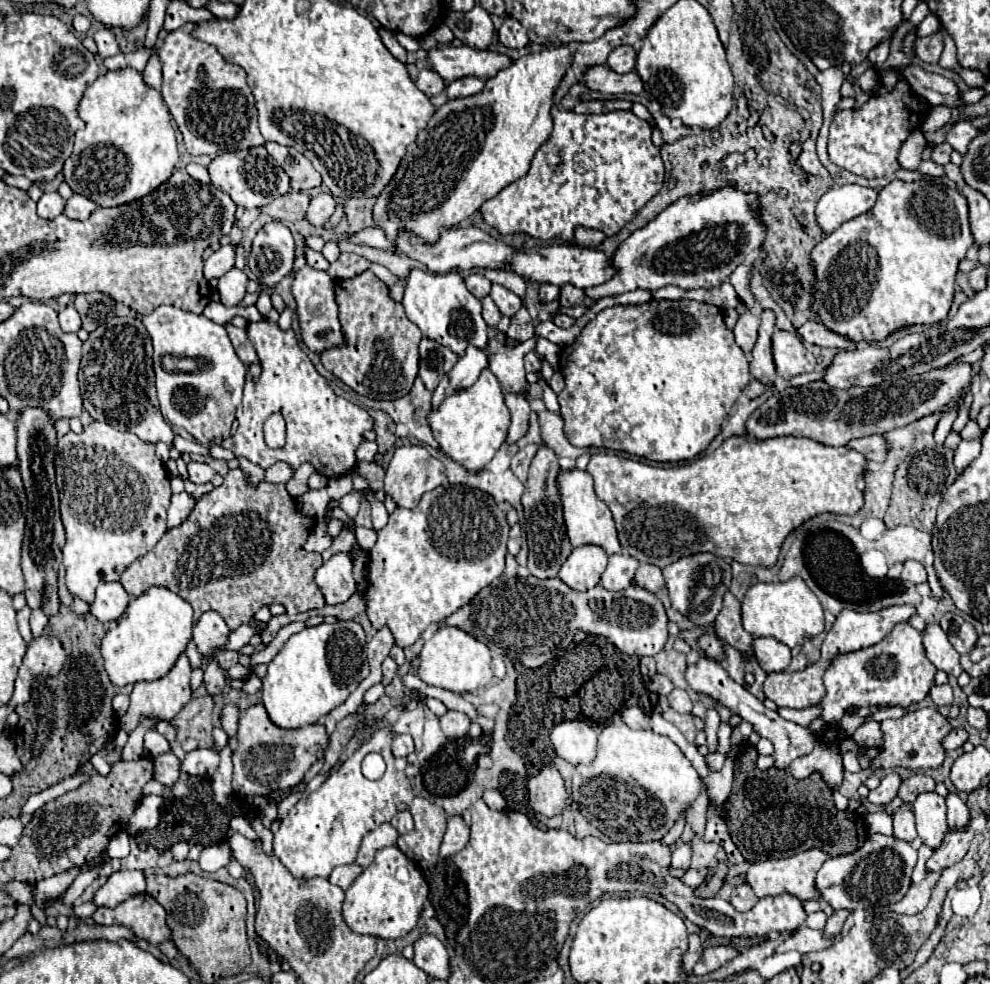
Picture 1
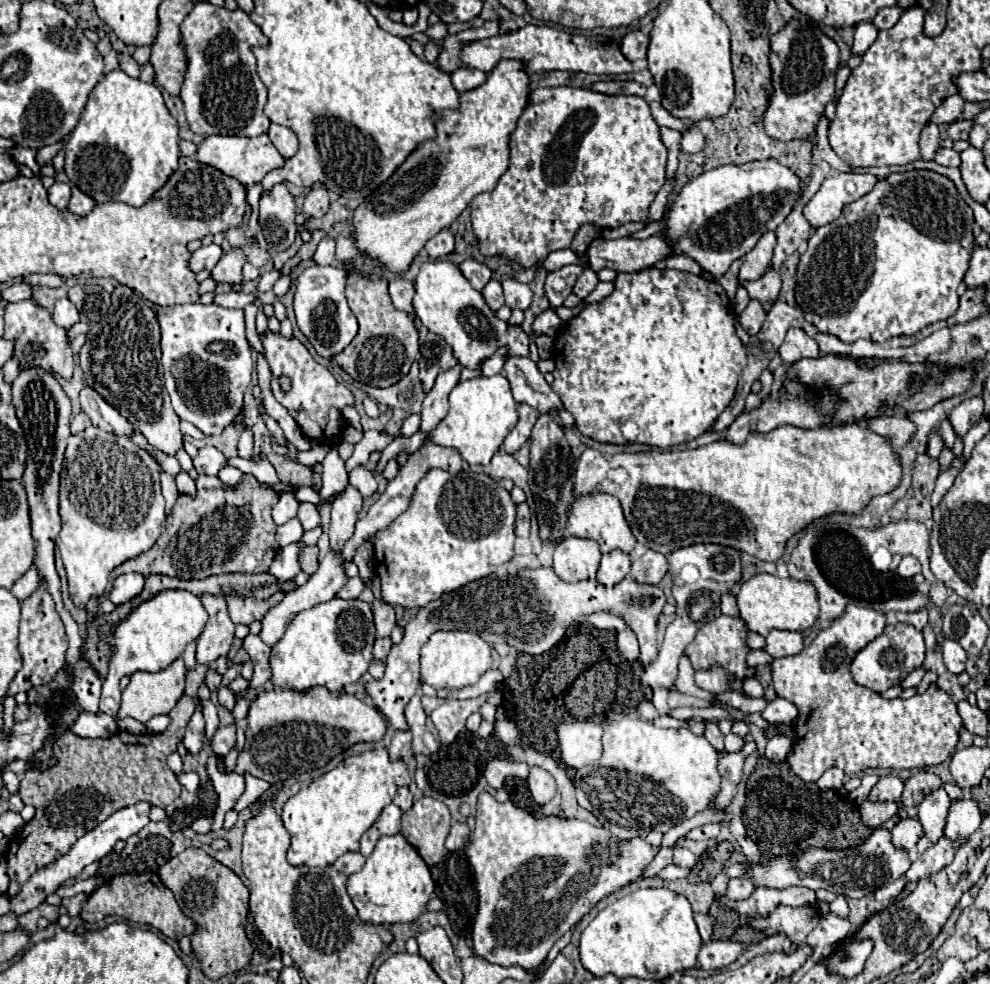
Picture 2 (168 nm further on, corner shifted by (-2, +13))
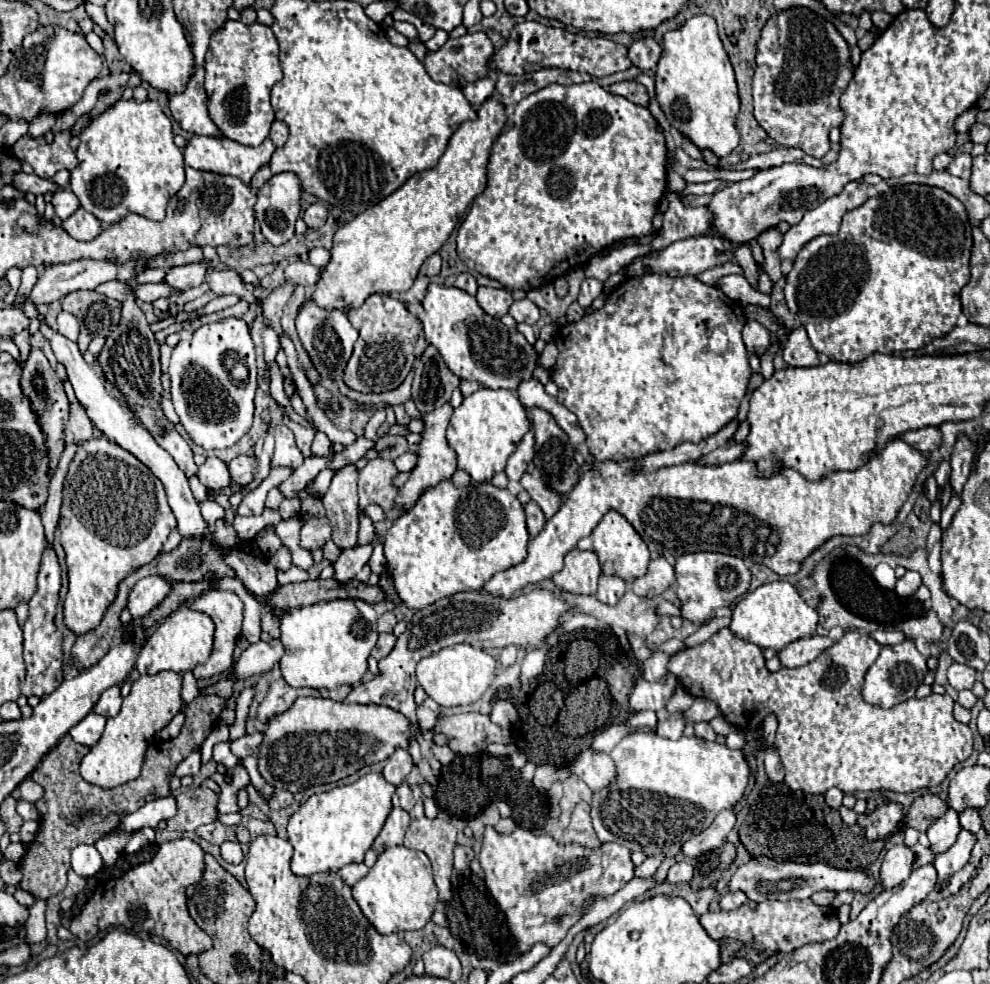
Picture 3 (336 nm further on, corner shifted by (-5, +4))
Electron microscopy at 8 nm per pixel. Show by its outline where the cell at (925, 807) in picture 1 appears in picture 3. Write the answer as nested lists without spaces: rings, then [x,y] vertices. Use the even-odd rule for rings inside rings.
[[[948,809],[944,813],[944,817],[938,817],[926,831],[928,839],[930,839],[930,849],[934,853],[944,853],[946,849],[950,849],[960,833],[960,823],[958,823],[958,813],[954,809]]]

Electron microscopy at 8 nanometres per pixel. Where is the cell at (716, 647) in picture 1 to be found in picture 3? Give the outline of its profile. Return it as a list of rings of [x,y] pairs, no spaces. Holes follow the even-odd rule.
[[[728,627],[714,633],[708,641],[688,647],[672,655],[668,671],[674,673],[686,691],[694,697],[712,699],[722,715],[742,731],[756,729],[768,713],[776,713],[776,751],[786,769],[784,783],[792,791],[804,791],[812,795],[822,795],[830,787],[838,787],[844,793],[870,791],[870,789],[890,789],[898,793],[912,793],[924,787],[934,787],[946,779],[954,765],[966,761],[972,753],[972,731],[968,725],[958,723],[952,715],[954,699],[946,695],[932,693],[924,699],[908,699],[890,709],[870,705],[862,697],[864,673],[876,661],[882,645],[870,637],[870,633],[846,631],[846,635],[828,647],[822,655],[804,667],[786,669],[776,673],[764,669],[764,659],[760,657],[760,647],[736,637]]]

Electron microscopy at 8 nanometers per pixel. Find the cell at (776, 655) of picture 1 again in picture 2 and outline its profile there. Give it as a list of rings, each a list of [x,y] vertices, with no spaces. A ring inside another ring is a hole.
[[[773,630],[767,636],[767,646],[765,650],[776,658],[783,658],[783,656],[793,656],[799,654],[805,646],[801,642],[803,634],[801,632],[785,632],[785,630]]]

